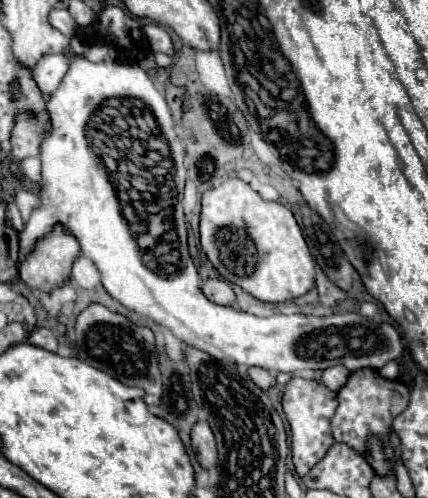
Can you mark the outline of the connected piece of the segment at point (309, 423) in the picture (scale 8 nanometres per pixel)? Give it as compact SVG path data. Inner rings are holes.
M294 376L286 384L286 392L284 392L284 398L282 398L282 408L284 408L284 414L286 414L286 418L290 422L290 428L292 428L294 468L296 468L296 474L300 478L304 478L310 472L310 468L334 444L332 432L330 432L330 420L336 412L336 394L332 390L328 390L324 384L316 382L316 380L306 380L306 378Z

